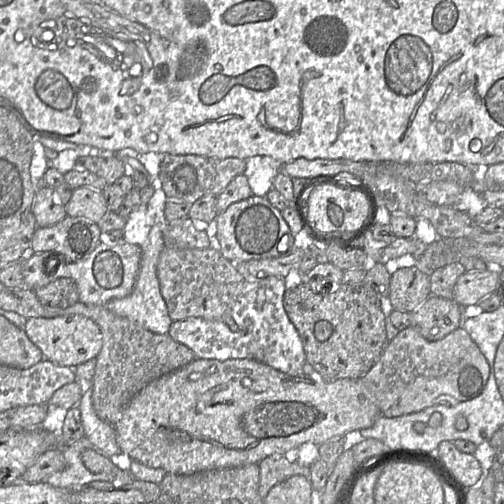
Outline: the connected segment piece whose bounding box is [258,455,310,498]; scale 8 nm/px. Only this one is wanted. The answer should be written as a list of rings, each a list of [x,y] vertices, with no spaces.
[[[272,455],[258,463],[260,469],[260,481],[258,493],[265,498],[269,490],[275,485],[289,479],[292,476],[304,476],[309,479],[310,468],[290,462],[280,455]]]

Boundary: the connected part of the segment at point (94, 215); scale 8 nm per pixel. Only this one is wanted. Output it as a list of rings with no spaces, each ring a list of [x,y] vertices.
[[[88,187],[73,189],[64,207],[67,216],[86,218],[95,223],[109,212],[102,191]]]

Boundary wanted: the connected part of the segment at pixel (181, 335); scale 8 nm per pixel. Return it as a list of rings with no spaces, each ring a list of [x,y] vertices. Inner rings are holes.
[[[278,277],[245,280],[230,313],[222,321],[195,317],[173,321],[168,333],[192,350],[198,359],[251,359],[280,372],[301,376],[306,356],[300,336],[284,309],[285,292],[284,280]]]

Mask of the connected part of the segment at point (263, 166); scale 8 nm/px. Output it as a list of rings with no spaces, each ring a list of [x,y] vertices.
[[[253,156],[246,159],[244,175],[254,196],[266,196],[273,187],[274,178],[281,172],[282,165],[270,156]]]

